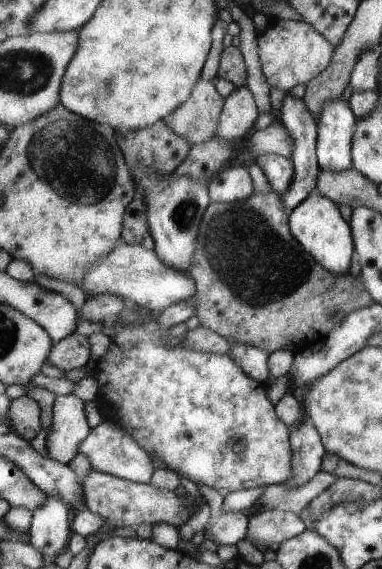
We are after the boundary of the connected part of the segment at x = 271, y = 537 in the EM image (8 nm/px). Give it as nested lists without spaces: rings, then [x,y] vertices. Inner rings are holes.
[[[285,510],[250,511],[245,540],[253,544],[279,543],[305,532],[305,524],[298,514]]]

